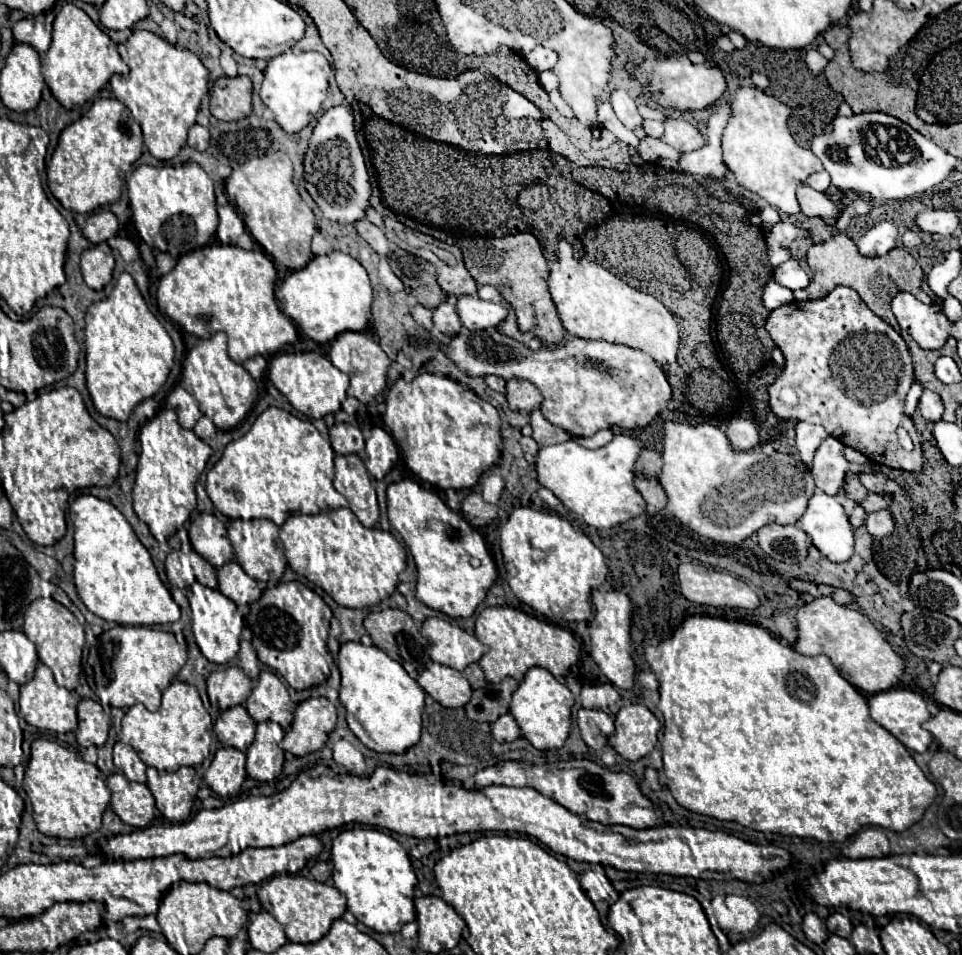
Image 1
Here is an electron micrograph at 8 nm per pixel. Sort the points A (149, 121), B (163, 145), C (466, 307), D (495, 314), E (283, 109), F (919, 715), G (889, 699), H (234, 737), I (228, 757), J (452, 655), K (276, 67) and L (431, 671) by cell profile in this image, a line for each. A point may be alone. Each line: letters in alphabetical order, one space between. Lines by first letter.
A B
C D
E K
F G
H
I
J
L

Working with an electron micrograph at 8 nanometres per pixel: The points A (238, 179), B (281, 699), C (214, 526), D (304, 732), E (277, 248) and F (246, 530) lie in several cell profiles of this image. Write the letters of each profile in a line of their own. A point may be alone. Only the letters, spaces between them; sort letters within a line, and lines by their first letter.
A E
B
C
D
F

